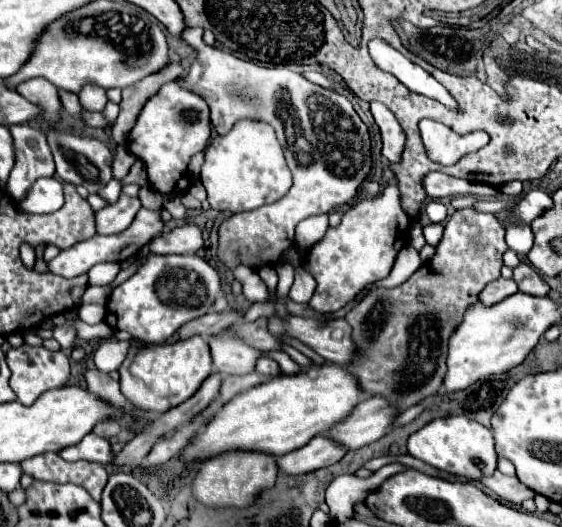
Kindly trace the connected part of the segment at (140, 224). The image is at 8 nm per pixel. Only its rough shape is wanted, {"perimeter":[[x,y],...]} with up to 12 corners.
{"perimeter":[[142,207],[123,233],[94,235],[61,251],[49,271],[85,275],[105,261],[127,261],[163,231]]}

